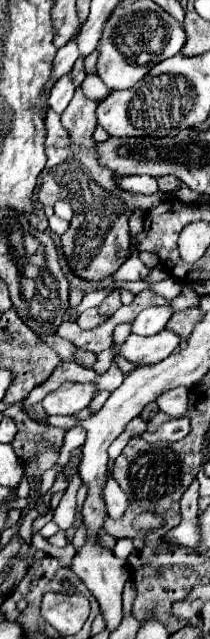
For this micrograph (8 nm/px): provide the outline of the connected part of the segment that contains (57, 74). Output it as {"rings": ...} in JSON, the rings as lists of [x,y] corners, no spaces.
{"rings":[[[70,41],[70,43],[66,43],[64,47],[58,49],[58,53],[56,53],[56,57],[54,57],[52,81],[50,81],[50,85],[46,85],[46,87],[48,87],[48,93],[50,93],[50,89],[54,87],[54,83],[72,69],[72,65],[74,65],[76,59],[78,59],[78,45],[76,45],[76,41]]]}

